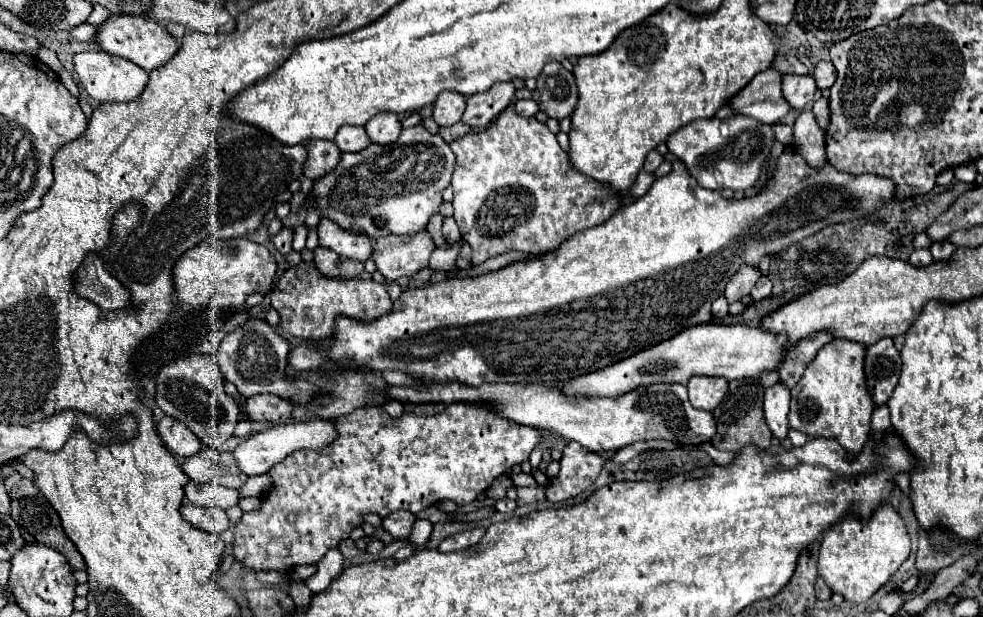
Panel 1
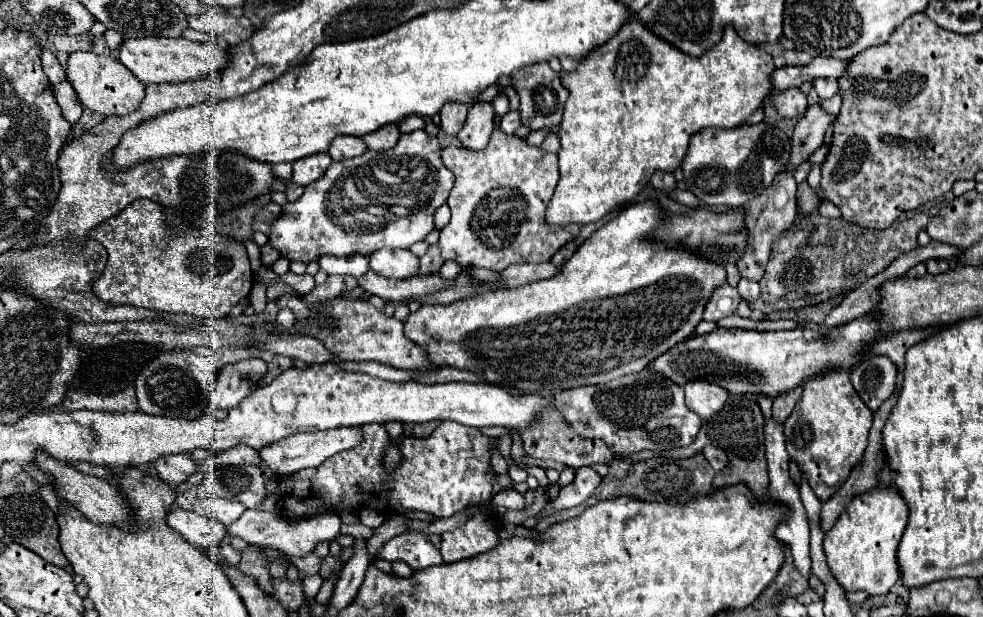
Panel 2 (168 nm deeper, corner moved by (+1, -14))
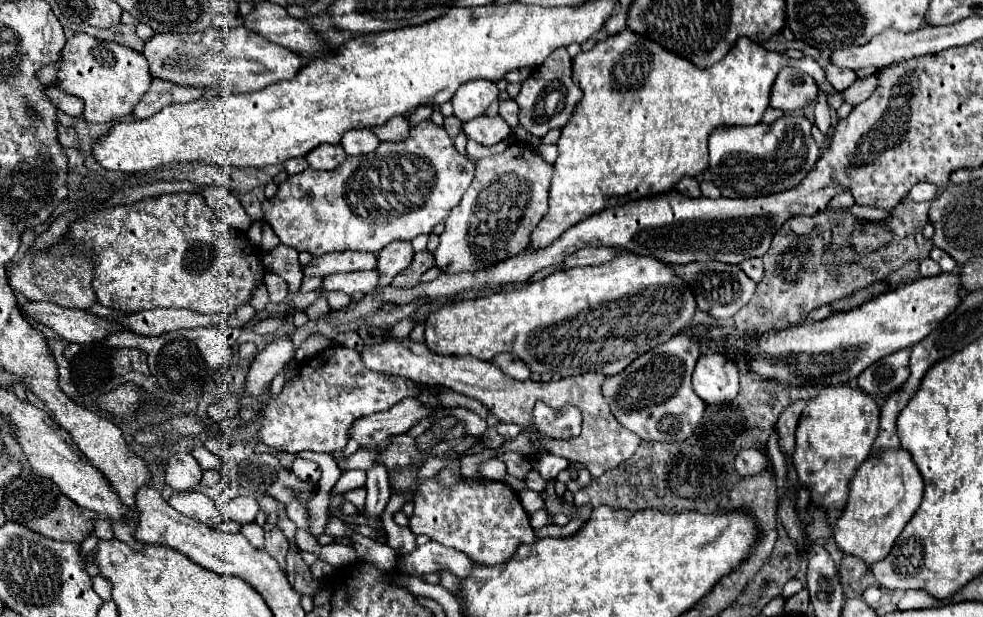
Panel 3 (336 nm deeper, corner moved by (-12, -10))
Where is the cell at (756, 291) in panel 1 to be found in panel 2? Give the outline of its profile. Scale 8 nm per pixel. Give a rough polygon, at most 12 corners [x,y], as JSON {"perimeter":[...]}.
{"perimeter":[[740,277],[738,291],[746,301],[758,299],[760,285]]}

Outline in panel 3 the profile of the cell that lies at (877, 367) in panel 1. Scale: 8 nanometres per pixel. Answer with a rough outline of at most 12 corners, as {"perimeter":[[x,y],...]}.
{"perimeter":[[909,353],[879,359],[857,377],[875,397],[893,393],[909,377]]}

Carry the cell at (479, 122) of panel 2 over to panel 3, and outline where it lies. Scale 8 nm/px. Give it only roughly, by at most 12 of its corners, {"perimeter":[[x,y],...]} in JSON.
{"perimeter":[[499,115],[465,123],[469,139],[495,145],[511,135]]}

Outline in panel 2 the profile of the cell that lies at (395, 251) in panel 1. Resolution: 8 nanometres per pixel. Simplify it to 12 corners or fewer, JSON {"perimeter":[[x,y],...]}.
{"perimeter":[[408,249],[370,255],[370,269],[392,279],[418,273],[418,257]]}

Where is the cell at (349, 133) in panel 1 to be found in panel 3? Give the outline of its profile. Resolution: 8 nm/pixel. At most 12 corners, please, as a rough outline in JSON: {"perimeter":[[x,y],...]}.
{"perimeter":[[371,129],[345,131],[347,155],[367,155],[379,147]]}

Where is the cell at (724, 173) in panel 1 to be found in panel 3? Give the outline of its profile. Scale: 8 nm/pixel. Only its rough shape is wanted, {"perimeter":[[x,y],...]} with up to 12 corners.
{"perimeter":[[811,121],[717,127],[711,181],[723,197],[799,185],[819,159]]}

